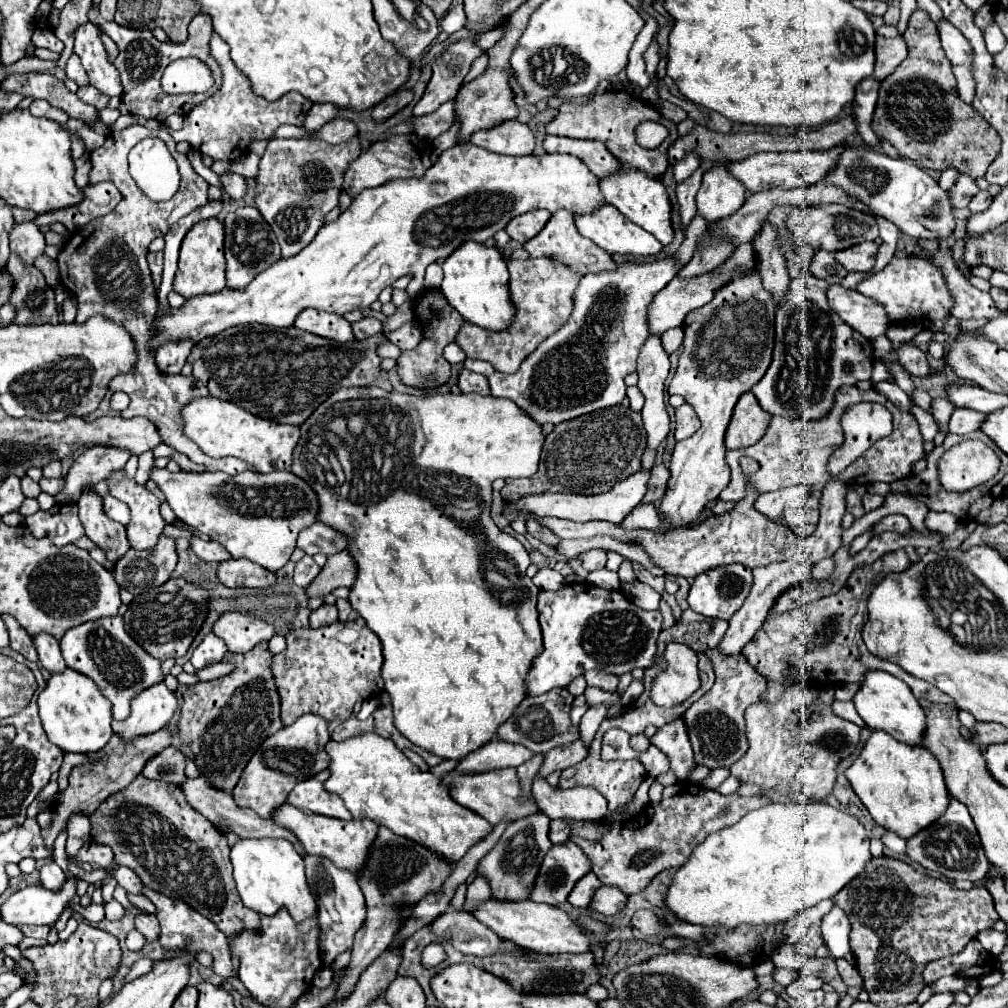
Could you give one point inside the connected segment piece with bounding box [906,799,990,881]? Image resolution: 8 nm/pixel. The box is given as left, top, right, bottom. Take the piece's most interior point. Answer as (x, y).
(950, 847)

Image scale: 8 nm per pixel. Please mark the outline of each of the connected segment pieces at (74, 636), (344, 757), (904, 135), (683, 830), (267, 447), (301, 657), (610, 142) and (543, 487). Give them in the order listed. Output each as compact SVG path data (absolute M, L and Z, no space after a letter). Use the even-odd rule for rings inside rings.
M106 617L78 625L66 633L60 641L62 655L66 665L72 671L78 671L90 677L102 695L112 703L112 713L116 721L124 721L130 715L130 701L140 695L144 689L162 683L164 673L160 669L162 661L146 653L124 629L122 617Z
M366 733L340 743L330 741L326 753L332 759L332 777L324 787L338 795L356 819L372 819L396 835L438 853L438 857L450 861L450 865L458 863L472 845L492 833L492 825L486 819L450 797L442 779L432 779L430 773L420 771L392 741L386 741L384 737Z
M922 9L912 13L904 41L908 45L908 57L880 83L872 119L874 133L888 139L900 155L924 169L944 171L954 167L972 179L984 177L988 165L1000 153L1000 137L972 105L960 99L952 65L940 45L938 29Z
M690 781L670 785L662 793L662 802L650 803L636 819L616 821L600 843L572 837L592 861L594 875L606 885L618 885L626 895L646 889L646 885L664 869L676 869L690 857L692 849L710 833L738 823L748 811L770 803L768 797L720 795Z
M204 397L186 405L184 413L184 433L208 455L214 459L222 457L238 457L250 465L254 465L262 473L270 471L288 471L294 459L294 449L300 441L298 425L282 425L270 419L256 417L242 407L222 401L216 397Z
M362 617L346 623L336 621L320 629L292 629L286 633L286 649L272 657L282 723L292 725L304 713L318 713L328 721L348 719L358 701L374 699L384 691L380 667L382 645Z
M606 91L606 93L594 93L592 99L584 105L572 105L572 103L562 103L560 111L556 115L556 119L552 123L548 123L546 127L548 135L560 135L560 137L572 137L572 139L596 139L602 141L610 153L614 153L614 157L618 157L622 163L644 171L650 177L660 177L664 175L666 167L668 167L668 147L678 139L678 131L676 131L676 123L664 119L654 107L650 107L648 103L642 103L640 99L632 97L624 91ZM642 121L658 121L662 125L666 125L666 129L670 131L668 139L656 149L656 151L648 151L642 149L636 139L634 139L634 129L638 123Z
M624 405L564 421L546 437L538 473L530 479L506 479L506 485L500 491L502 499L518 499L544 491L590 495L606 493L614 483L628 479L640 469L640 455L644 447L646 431L642 429L642 417Z

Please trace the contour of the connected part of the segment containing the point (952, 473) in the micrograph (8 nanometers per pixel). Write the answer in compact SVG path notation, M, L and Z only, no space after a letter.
M964 439L938 461L940 483L946 491L964 493L990 481L1000 467L998 455L980 439Z

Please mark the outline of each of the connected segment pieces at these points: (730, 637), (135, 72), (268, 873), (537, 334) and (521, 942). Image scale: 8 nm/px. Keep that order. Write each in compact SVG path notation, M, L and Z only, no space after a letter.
M838 479L828 481L826 483L826 489L822 491L822 499L820 499L820 521L816 525L814 535L810 535L810 537L806 537L806 539L802 539L798 543L798 553L790 561L786 561L786 563L774 563L774 565L768 565L768 567L756 567L754 569L752 589L750 589L744 605L730 617L728 631L724 633L724 637L722 637L720 645L718 645L718 649L722 649L722 653L726 653L726 655L740 653L742 647L762 627L762 623L768 617L770 609L774 607L776 599L784 591L788 591L790 587L808 583L810 577L812 577L812 567L816 565L816 561L820 561L824 557L832 557L836 553L836 549L842 543L842 527L840 527L840 521L842 521L842 515L846 513L844 495L846 495L846 483L844 481L838 481Z
M92 3L90 11L88 11L88 21L98 25L120 49L118 59L114 61L114 67L120 71L122 77L122 85L124 85L124 93L122 93L122 103L128 107L128 111L132 115L138 117L146 117L146 119L156 119L156 121L164 121L168 115L172 113L182 113L182 107L186 101L202 101L202 95L168 95L162 91L160 85L160 77L166 66L177 59L185 57L196 57L201 61L205 61L211 69L213 77L219 77L219 88L222 85L222 71L218 63L209 54L210 35L212 35L212 21L206 13L200 13L198 17L192 19L190 27L188 27L188 39L184 43L160 43L152 31L140 31L140 29L128 29L122 25L116 25L114 21L106 21L100 11L98 5Z
M240 839L232 851L230 859L234 865L234 881L242 903L260 913L260 915L276 915L280 909L286 909L296 923L302 923L310 917L318 915L316 899L312 897L306 875L304 861L294 851L294 845L286 839Z
M526 259L526 261L508 261L510 271L510 293L512 301L518 309L514 325L506 333L486 333L474 325L462 325L456 343L464 349L466 357L482 359L492 363L496 371L516 373L518 365L528 357L546 337L556 333L570 317L572 309L572 293L578 287L578 273L570 273L570 269L558 265L558 261L550 259Z
M488 899L486 905L480 905L474 911L476 919L484 923L488 929L498 933L498 937L516 943L518 947L532 949L536 953L548 953L548 955L560 955L560 953L588 953L592 951L592 941L584 933L584 929L562 909L546 903L534 903L534 901L494 901Z

